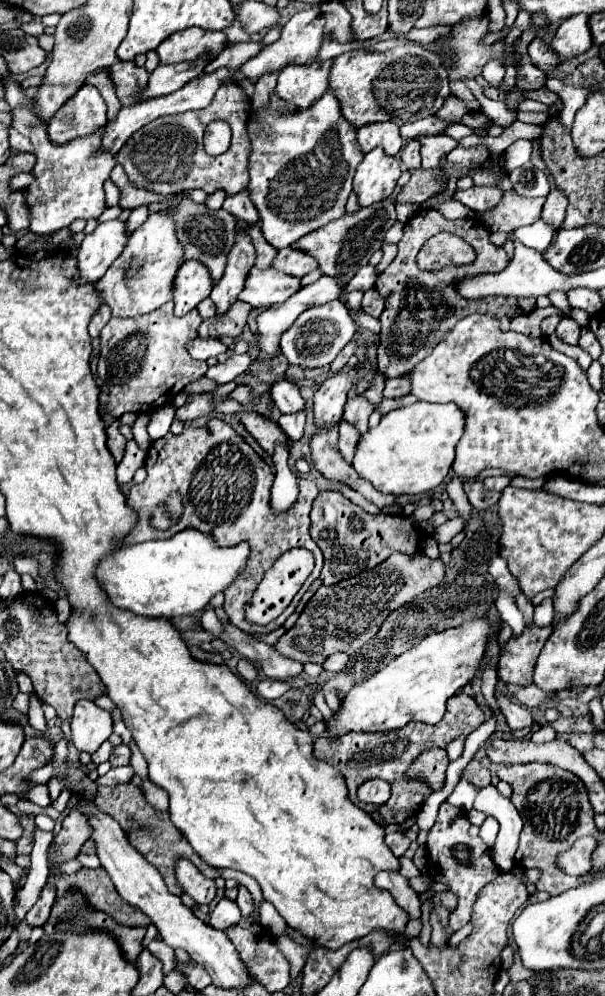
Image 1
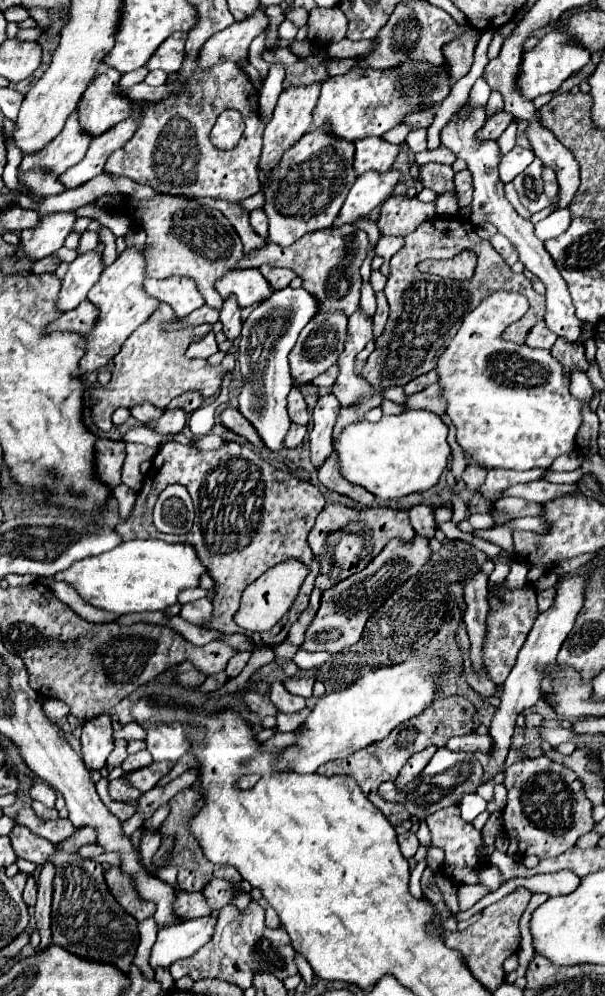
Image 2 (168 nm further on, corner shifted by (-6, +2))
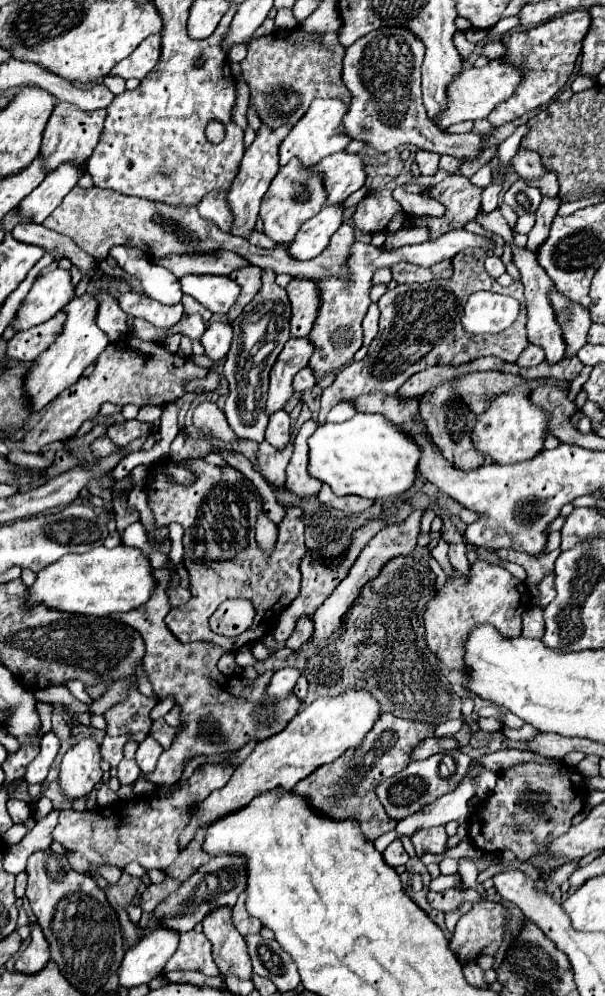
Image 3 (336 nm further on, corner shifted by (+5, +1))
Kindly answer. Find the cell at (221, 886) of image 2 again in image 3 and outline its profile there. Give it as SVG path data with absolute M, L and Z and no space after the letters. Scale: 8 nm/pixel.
M222 907L204 919L204 935L212 943L212 957L222 975L232 971L240 979L252 977L252 965L244 937L232 925L230 909Z

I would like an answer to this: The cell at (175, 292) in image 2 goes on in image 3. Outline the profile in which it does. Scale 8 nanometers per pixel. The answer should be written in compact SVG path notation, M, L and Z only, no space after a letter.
M136 291L122 293L118 299L118 305L126 315L140 317L158 329L174 327L184 315L182 303L168 307L168 305L162 305L162 303L150 299L148 295L138 295Z

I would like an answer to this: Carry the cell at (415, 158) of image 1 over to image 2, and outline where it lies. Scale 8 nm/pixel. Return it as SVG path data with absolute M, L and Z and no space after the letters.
M439 146L439 148L435 148L435 150L425 150L425 152L419 152L419 154L415 154L415 162L419 164L419 166L423 166L423 164L427 164L427 162L439 162L439 164L453 164L455 162L455 154L449 150L449 148L443 148L443 146Z

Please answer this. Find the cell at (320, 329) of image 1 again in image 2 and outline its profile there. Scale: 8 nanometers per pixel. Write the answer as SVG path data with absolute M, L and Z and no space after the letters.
M319 312L315 314L309 324L301 330L297 344L293 346L289 354L289 364L291 364L291 376L299 382L311 382L319 374L323 374L329 366L333 366L343 352L343 344L347 338L347 316L343 312Z

